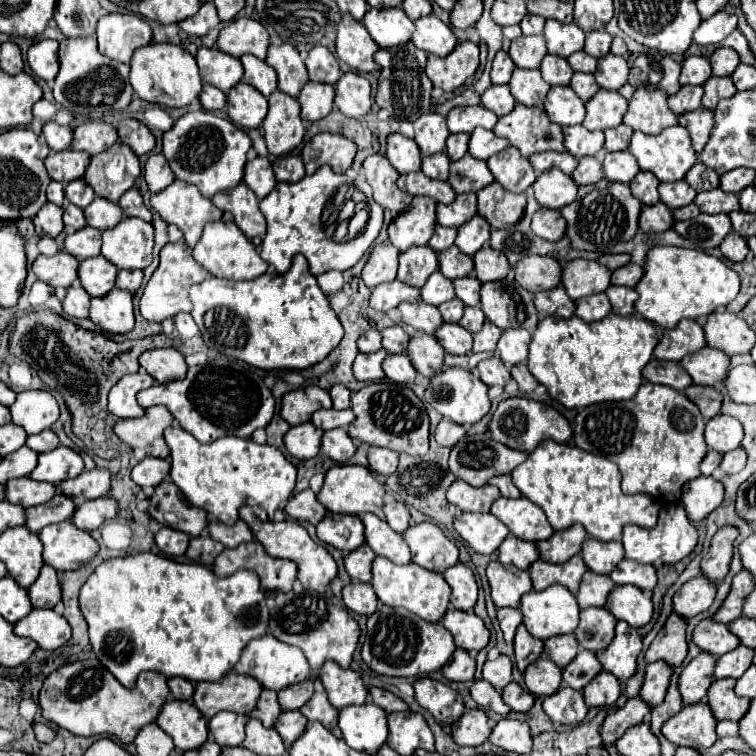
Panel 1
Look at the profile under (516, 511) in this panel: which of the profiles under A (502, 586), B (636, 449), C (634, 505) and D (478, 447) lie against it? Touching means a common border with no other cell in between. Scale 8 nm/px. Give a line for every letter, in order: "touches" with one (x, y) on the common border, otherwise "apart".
A: apart
B: apart
C: touches (541, 509)
D: apart

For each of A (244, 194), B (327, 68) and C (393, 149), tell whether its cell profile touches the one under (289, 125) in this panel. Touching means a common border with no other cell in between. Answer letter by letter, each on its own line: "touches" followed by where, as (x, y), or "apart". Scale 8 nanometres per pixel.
A: apart
B: apart
C: apart

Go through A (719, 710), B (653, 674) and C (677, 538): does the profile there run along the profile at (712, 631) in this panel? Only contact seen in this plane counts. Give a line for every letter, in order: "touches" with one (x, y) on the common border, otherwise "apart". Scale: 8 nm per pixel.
A: apart
B: apart
C: apart

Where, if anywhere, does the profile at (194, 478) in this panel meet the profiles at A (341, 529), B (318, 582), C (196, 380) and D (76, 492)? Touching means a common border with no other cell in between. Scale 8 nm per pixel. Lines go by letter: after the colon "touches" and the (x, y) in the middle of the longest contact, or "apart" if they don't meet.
A: apart
B: touches (254, 512)
C: touches (213, 440)
D: apart

